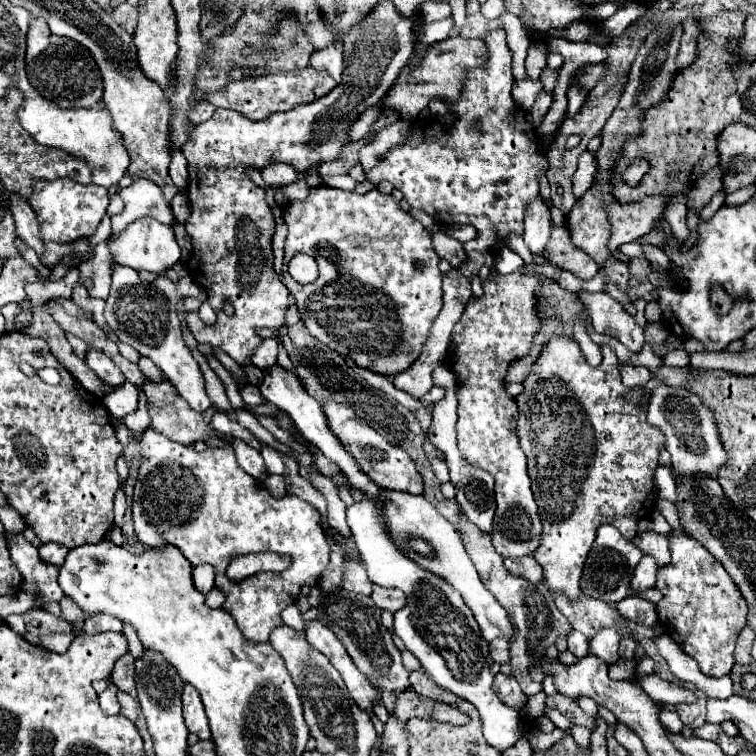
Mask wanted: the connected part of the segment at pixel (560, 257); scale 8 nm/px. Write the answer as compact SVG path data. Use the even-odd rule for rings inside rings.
M552 226L552 236L546 246L546 258L562 270L572 272L576 278L590 280L598 272L598 264L590 260L590 256L582 254L582 250L574 248L566 226Z

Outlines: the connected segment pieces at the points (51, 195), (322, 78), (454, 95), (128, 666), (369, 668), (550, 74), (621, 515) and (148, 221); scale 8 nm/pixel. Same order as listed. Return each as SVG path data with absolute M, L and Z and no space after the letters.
M70 178L38 182L34 186L34 194L30 196L30 206L38 214L40 234L44 242L72 242L94 234L108 208L108 190L96 184L84 186Z
M306 66L302 70L250 76L250 78L240 80L240 82L230 82L226 88L222 88L214 94L208 94L204 98L218 108L236 110L250 120L264 120L268 114L274 114L280 110L290 110L298 104L314 102L314 100L322 98L324 94L328 94L332 88L336 88L336 82L326 70L316 70L312 66Z
M458 34L450 36L442 42L428 46L426 58L422 58L420 66L416 66L416 68L406 66L402 70L398 82L390 88L390 92L382 100L386 106L400 110L400 116L406 120L416 118L420 114L420 110L428 108L430 100L442 100L442 102L454 104L460 98L466 70L482 68L486 64L486 60L488 60L488 50L486 50L484 40L470 40L470 38L462 38Z
M130 652L116 660L110 682L114 682L122 692L130 694L132 698L137 697L137 690L134 688L134 656Z
M348 590L322 594L318 612L320 612L318 620L342 640L356 668L370 680L372 686L376 686L378 690L388 690L388 692L396 692L396 690L404 692L410 688L408 670L402 666L400 652L392 642L392 632L386 626L382 626L380 622L382 610L374 606L370 596L348 592Z
M546 68L546 70L542 70L542 74L540 74L540 82L544 84L544 90L546 90L548 94L554 94L554 88L556 88L556 82L558 82L558 72L560 72L560 70Z
M564 334L548 338L532 366L532 372L522 382L522 394L514 398L518 406L516 434L528 460L528 476L532 480L532 492L544 526L542 542L536 548L534 558L542 566L548 590L566 594L570 602L582 594L582 566L594 542L596 528L600 524L610 524L618 528L624 538L632 540L640 518L650 514L650 494L652 502L658 500L654 490L654 470L658 466L658 454L666 446L662 430L650 426L646 420L650 392L644 392L642 386L628 388L622 384L618 358L612 346L602 344L600 352L602 364L594 368L586 362L578 342Z
M138 218L134 220L118 238L110 238L110 250L116 264L130 266L134 270L148 270L154 274L166 272L180 260L180 246L176 244L176 236L172 226L162 224L154 218Z

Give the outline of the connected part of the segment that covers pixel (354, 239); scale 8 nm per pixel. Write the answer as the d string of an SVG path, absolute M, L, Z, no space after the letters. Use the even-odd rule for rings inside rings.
M316 186L316 188L310 190L310 196L306 200L302 200L302 202L294 200L294 202L288 202L284 206L284 222L288 224L288 238L286 238L286 246L284 246L282 282L286 284L288 292L296 298L300 320L306 324L310 334L316 336L322 344L326 344L334 352L338 352L340 356L352 358L358 368L382 374L386 378L394 378L402 370L408 370L414 364L414 358L418 358L418 354L422 354L422 346L426 346L426 342L428 342L430 326L434 326L434 318L438 316L438 312L442 308L442 274L440 274L440 268L438 268L440 258L434 254L430 232L418 220L414 220L408 212L404 212L400 208L400 204L394 200L392 194L380 194L376 188L370 190L368 194L356 194L356 192L344 192L344 190L338 190L338 188L330 188L330 186ZM300 252L312 256L318 262L318 268L320 268L320 276L312 284L306 284L306 286L298 284L288 274L288 262L292 260L294 254L300 254ZM416 262L422 262L424 270L416 270Z

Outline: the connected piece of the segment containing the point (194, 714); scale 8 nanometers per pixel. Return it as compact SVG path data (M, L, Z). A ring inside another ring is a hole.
M186 684L182 690L182 710L184 710L184 722L186 728L196 734L200 740L210 740L210 728L208 718L204 714L204 706L200 700L200 694L194 686Z

